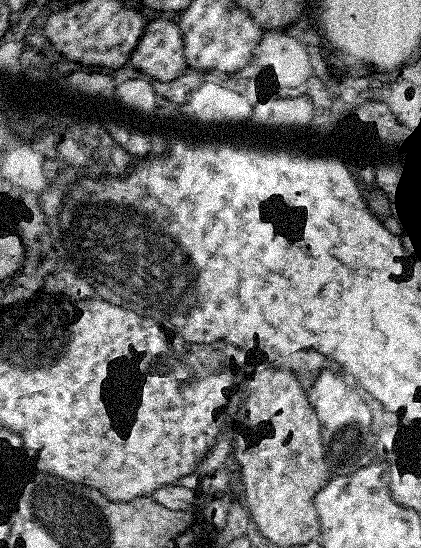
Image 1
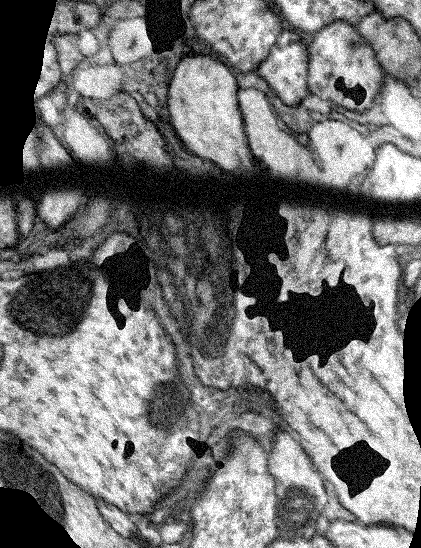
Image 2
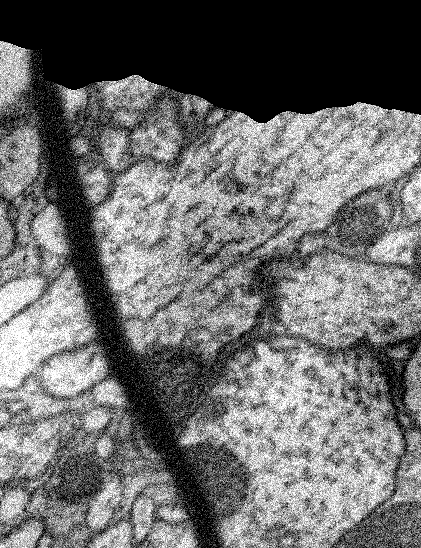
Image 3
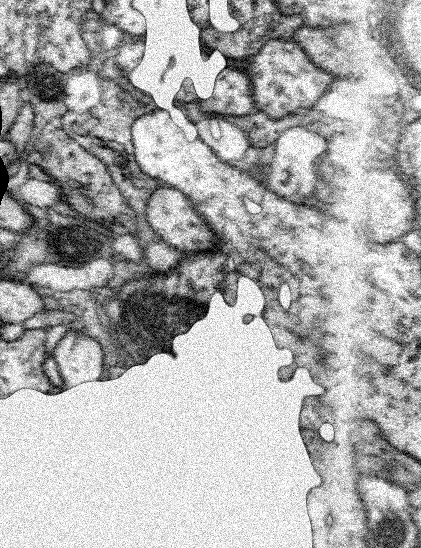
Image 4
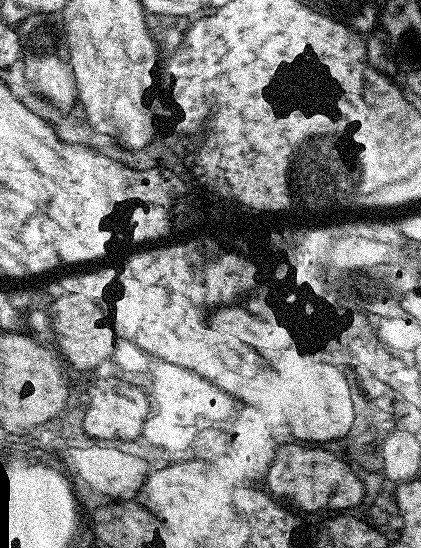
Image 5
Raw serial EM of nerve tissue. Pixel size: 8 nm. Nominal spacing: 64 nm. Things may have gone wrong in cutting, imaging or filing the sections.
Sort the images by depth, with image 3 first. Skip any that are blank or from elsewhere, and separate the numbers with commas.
3, 4, 5, 1, 2

